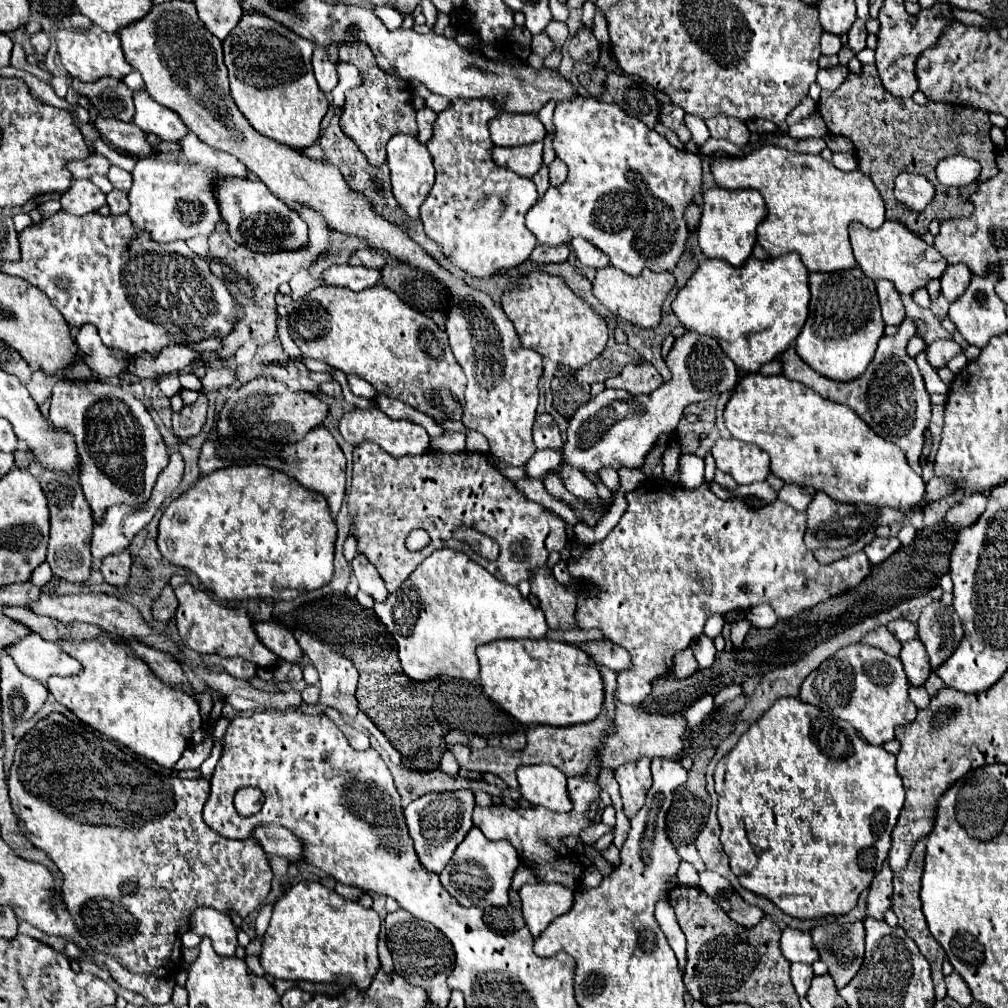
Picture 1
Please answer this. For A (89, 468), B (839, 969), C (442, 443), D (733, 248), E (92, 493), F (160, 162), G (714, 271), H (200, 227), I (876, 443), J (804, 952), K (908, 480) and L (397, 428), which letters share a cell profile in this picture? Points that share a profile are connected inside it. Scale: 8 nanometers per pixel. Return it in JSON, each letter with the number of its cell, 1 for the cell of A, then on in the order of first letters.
{"A":1,"B":2,"C":3,"D":4,"E":1,"F":5,"G":6,"H":5,"I":7,"J":8,"K":7,"L":9}

